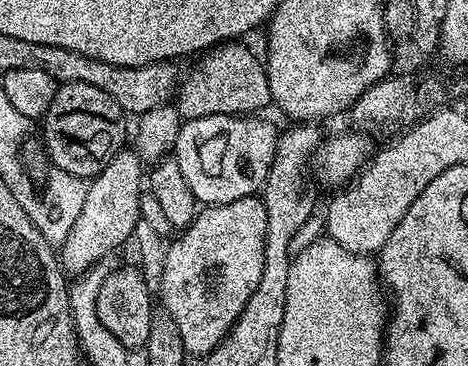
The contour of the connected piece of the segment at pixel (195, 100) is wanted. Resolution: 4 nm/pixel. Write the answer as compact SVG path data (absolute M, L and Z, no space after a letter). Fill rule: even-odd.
M228 42L226 44L220 44L202 53L200 60L203 61L201 61L200 64L188 74L188 76L186 73L185 79L179 85L179 91L177 93L177 107L179 110L179 115L183 117L184 121L205 118L206 116L212 116L213 114L229 114L230 116L249 116L252 114L259 114L264 111L262 108L265 107L266 104L270 105L272 103L269 82L267 81L267 69L265 67L264 61L260 59L260 57L258 60L258 58L255 57L245 45L243 45L243 42Z

